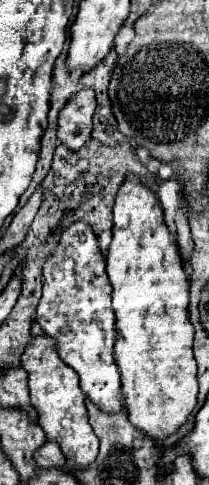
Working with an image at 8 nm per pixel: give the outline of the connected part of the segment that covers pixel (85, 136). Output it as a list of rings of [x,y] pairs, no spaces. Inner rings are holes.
[[[85,88],[75,92],[63,110],[59,112],[59,126],[57,126],[57,138],[73,148],[79,150],[89,138],[91,138],[91,120],[95,112],[95,90]]]

